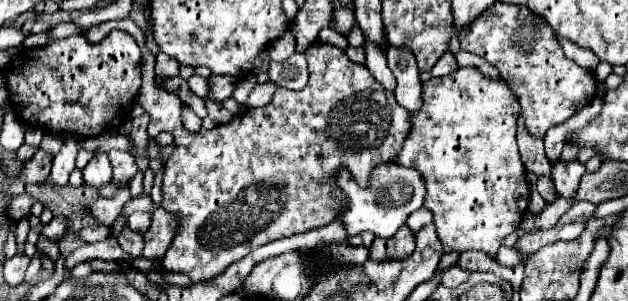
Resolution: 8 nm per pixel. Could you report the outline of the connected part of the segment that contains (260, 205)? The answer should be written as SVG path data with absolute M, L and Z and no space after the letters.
M131 18L113 20L91 28L85 34L89 42L99 42L109 30L121 28L129 32L141 52L143 52L143 82L135 102L149 114L149 134L171 132L175 150L165 162L163 174L163 208L179 214L181 226L169 246L167 254L161 260L165 272L187 274L195 282L211 280L227 270L233 262L247 256L253 248L259 248L267 242L309 232L313 228L327 226L333 222L339 206L347 202L341 190L333 182L333 174L339 166L349 168L359 186L367 186L367 178L377 164L393 162L401 150L411 124L411 112L397 106L393 92L385 90L363 64L355 64L347 58L345 50L339 50L331 44L317 44L305 50L309 62L309 82L301 92L291 92L286 88L277 88L273 100L261 108L249 108L243 116L235 116L227 124L219 124L213 130L189 132L183 128L181 120L182 101L177 94L171 94L163 88L157 88L155 78L155 56L145 46L145 34Z

